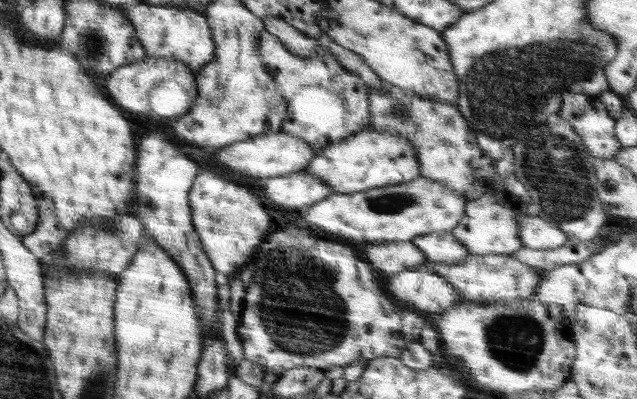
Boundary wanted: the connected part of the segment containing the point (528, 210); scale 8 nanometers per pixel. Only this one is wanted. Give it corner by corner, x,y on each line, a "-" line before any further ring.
506,191
498,194
484,194
480,198
467,202
462,221
453,229
454,237
468,249
468,254
512,254
522,248
519,232
519,217
535,214
534,208
521,202

